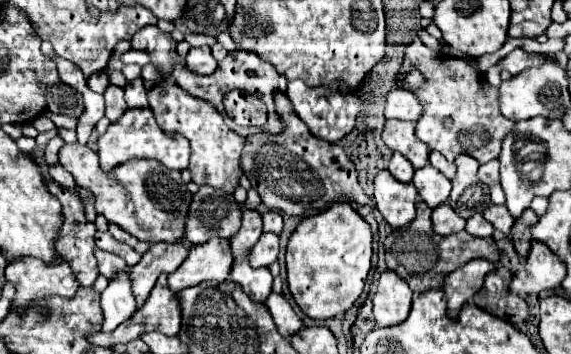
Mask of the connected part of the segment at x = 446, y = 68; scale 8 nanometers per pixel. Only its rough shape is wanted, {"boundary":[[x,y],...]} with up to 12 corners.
{"boundary":[[405,48],[424,106],[416,136],[454,162],[498,158],[514,122],[464,60]]}

